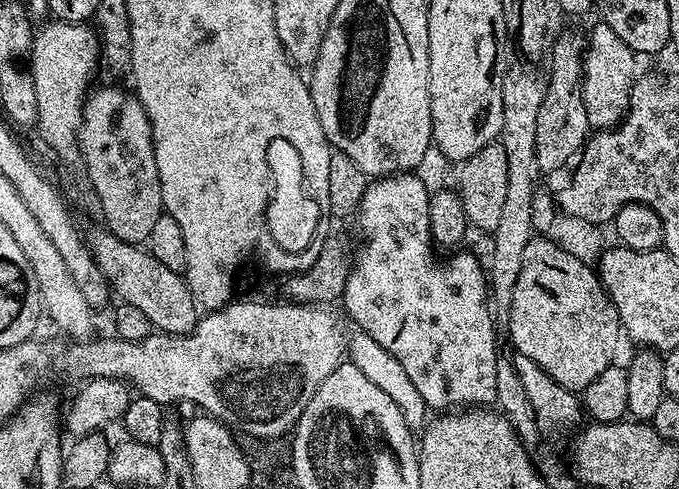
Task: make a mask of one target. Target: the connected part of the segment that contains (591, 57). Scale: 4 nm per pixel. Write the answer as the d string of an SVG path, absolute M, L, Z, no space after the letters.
M600 22L597 23L597 28L592 33L587 33L586 47L584 49L583 89L586 117L589 118L589 126L592 130L615 128L623 120L624 115L627 114L632 85L638 79L636 60L638 60L637 53L632 52L630 46L626 46L626 42L622 42L622 38L618 38L618 34L614 34L614 30L610 30L610 26L606 26Z

